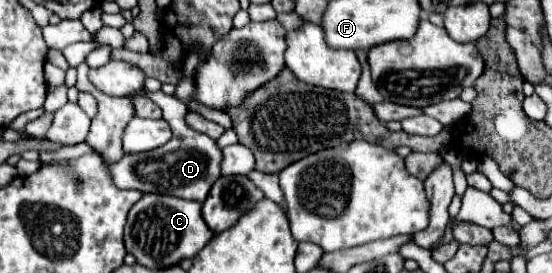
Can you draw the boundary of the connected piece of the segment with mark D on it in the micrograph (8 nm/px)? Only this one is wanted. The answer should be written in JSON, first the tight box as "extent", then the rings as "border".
{"extent":[107,91,223,203],"border":[[[155,91],[155,93],[147,93],[147,97],[151,97],[151,101],[155,101],[155,105],[161,108],[162,118],[169,123],[173,137],[167,145],[159,149],[137,155],[123,155],[121,161],[107,165],[115,185],[119,189],[139,189],[143,193],[173,195],[203,203],[211,185],[221,177],[221,157],[223,157],[221,147],[211,137],[191,129],[185,123],[187,105],[183,105],[175,95],[165,95],[163,91]]]}

